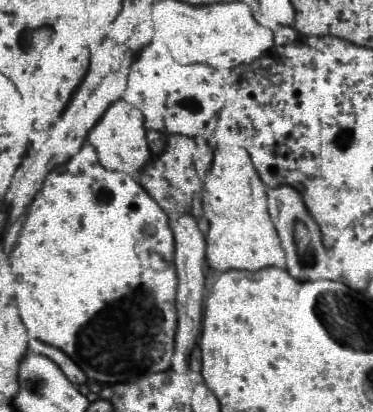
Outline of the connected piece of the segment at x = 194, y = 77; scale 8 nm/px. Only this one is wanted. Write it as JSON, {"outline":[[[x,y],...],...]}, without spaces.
{"outline":[[[153,41],[135,57],[129,69],[129,81],[123,99],[141,109],[147,129],[197,137],[207,127],[209,119],[221,111],[225,103],[223,85],[225,77],[215,67],[205,63],[181,65],[169,55],[165,43]]]}

